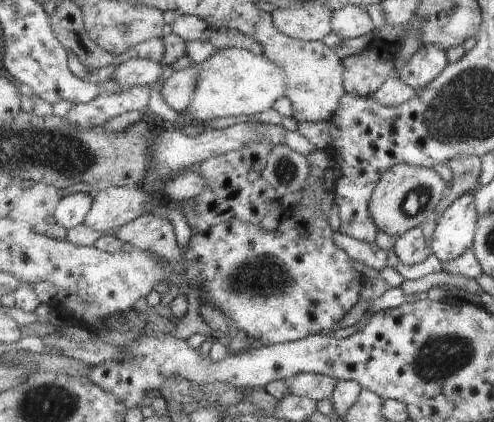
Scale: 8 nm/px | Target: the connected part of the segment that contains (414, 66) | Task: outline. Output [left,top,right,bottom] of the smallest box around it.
[400,44,449,88]

